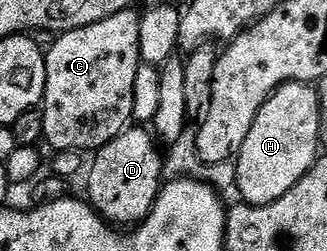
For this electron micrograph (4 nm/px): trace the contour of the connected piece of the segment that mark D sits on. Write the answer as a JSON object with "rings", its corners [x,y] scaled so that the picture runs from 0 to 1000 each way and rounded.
{"rings":[[[385,510],[352,558],[281,618],[284,649],[272,661],[272,777],[269,801],[287,837],[324,884],[358,908],[404,908],[434,884],[462,845],[498,737],[498,614],[474,562],[471,538],[443,510]]]}

